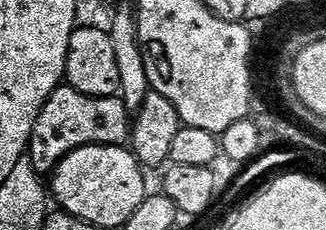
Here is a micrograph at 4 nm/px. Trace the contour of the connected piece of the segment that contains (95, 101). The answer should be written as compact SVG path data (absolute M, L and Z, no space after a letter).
M69 89L66 92L66 99L57 107L45 105L36 119L35 130L32 132L32 139L29 141L28 156L33 169L37 175L46 178L59 167L61 160L69 155L74 149L89 147L125 147L131 139L130 112L124 105L117 104L114 98L91 98L83 96L79 92Z

